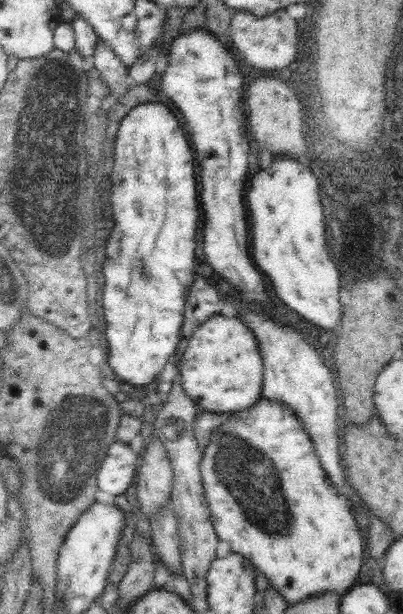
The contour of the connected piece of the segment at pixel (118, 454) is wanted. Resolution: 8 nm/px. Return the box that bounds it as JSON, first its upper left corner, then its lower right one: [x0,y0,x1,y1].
[98,440,139,496]

